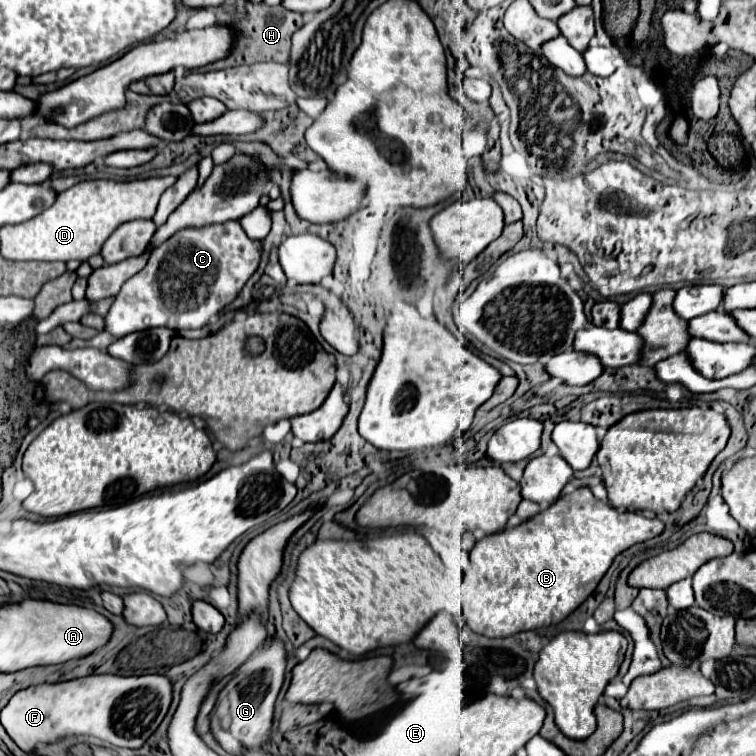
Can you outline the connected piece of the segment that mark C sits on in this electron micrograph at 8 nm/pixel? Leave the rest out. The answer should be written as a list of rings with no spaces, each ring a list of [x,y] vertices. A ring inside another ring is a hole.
[[[228,221],[202,229],[184,229],[176,233],[150,253],[150,259],[140,273],[124,283],[108,315],[104,317],[104,331],[108,331],[114,339],[120,339],[132,331],[144,331],[152,327],[168,327],[174,331],[204,327],[212,315],[216,315],[236,299],[248,277],[256,271],[260,263],[260,249],[260,241],[248,239],[238,221]]]

